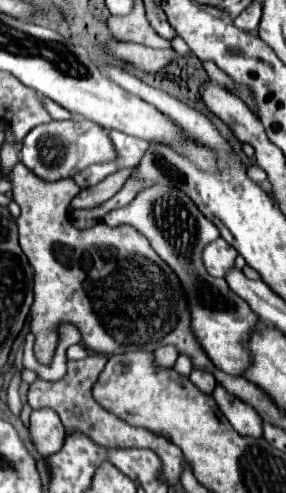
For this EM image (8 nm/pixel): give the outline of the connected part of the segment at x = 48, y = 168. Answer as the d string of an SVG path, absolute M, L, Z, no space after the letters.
M76 120L76 122L48 122L42 126L36 126L30 130L24 138L20 160L22 164L32 170L42 180L62 180L68 176L74 176L76 172L84 170L90 164L96 162L108 162L114 158L114 146L108 138L108 132L100 126L96 126L90 120Z

